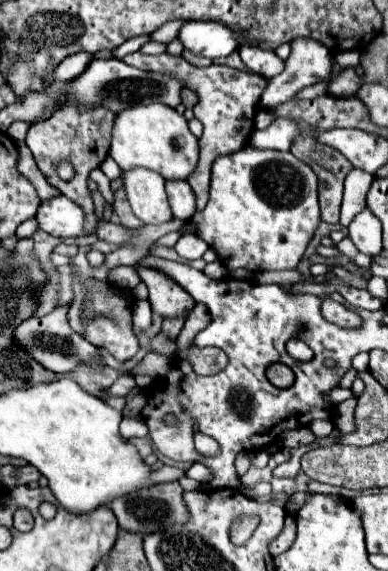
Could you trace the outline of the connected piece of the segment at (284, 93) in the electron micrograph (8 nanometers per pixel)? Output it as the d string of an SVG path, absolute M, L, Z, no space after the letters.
M296 39L290 45L292 45L292 53L286 59L286 69L278 77L270 79L266 91L262 93L262 99L260 99L262 109L272 109L272 107L292 99L300 89L322 83L322 81L328 81L330 75L332 75L332 65L334 65L332 55L326 47L322 47L322 43L316 43L312 39Z

